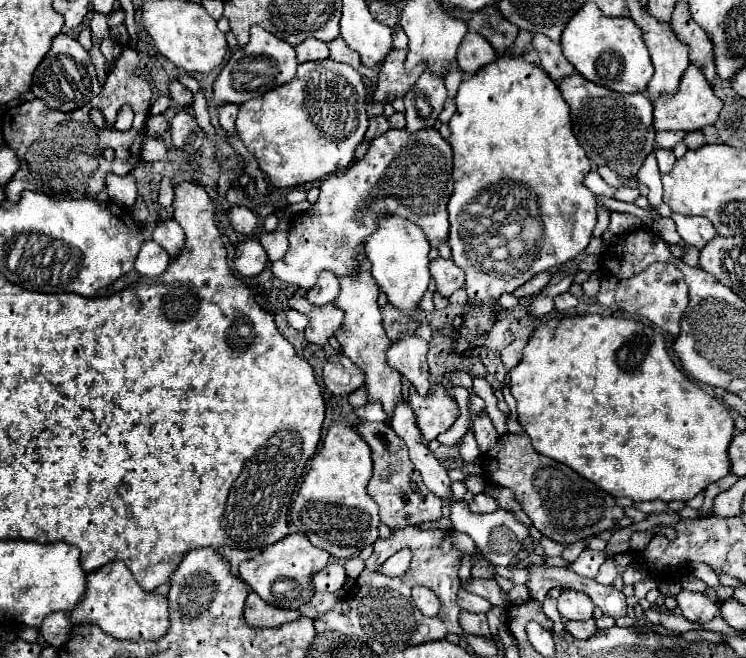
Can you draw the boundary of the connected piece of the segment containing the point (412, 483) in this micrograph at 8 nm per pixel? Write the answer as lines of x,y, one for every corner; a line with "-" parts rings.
360,423
358,433
372,449
374,475
368,483
368,495
380,507
380,519
390,529
404,529
422,521
436,521
442,517
442,499
436,497
422,481
420,471
412,465
404,441
392,431
388,423

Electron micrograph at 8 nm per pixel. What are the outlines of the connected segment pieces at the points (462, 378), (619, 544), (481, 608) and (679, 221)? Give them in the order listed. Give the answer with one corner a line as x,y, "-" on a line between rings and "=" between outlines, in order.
452,371
452,373
450,373
450,381
452,381
454,385
462,385
462,387
466,387
466,389
472,387
472,377
470,377
470,373
466,373
466,371
=
626,527
626,529
614,531
612,539
608,541
608,545
606,545
606,549
604,549
606,558
612,558
616,554
628,551
628,539
630,539
630,533
632,533
632,531
630,531
628,527
=
466,589
458,591
458,605
460,605
460,609
472,611
472,613
486,613
492,607
486,599
482,599
482,597
466,591
=
672,213
672,219
678,227
680,237
688,245
694,245
698,249
702,249
710,239
714,239
718,235
714,225
706,217
684,217
678,213

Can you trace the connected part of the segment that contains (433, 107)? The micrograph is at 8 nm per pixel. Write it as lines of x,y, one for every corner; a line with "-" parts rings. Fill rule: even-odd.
424,71
420,79
412,85
412,89
404,95
406,105
406,129
418,131
432,127
444,107
448,93
444,87
444,79
434,75
432,71

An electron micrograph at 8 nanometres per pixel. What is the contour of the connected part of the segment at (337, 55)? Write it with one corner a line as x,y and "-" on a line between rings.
342,37
330,41
328,47
330,47
330,59
334,59
334,61
338,61
338,63
348,63
348,65
352,65
354,69
360,67
360,63
362,63
362,61
360,61
360,55
358,55
356,51
348,49
348,45
344,43

